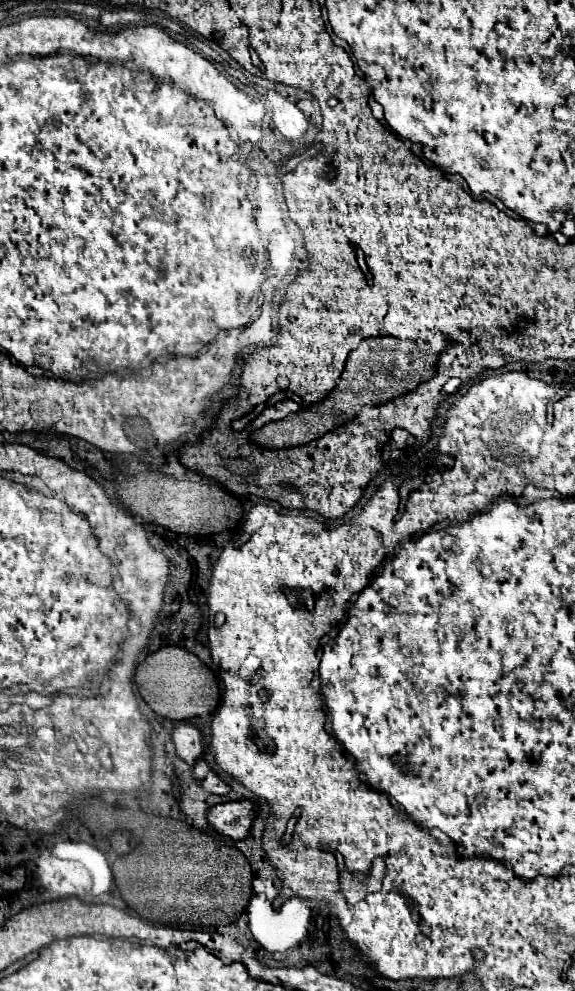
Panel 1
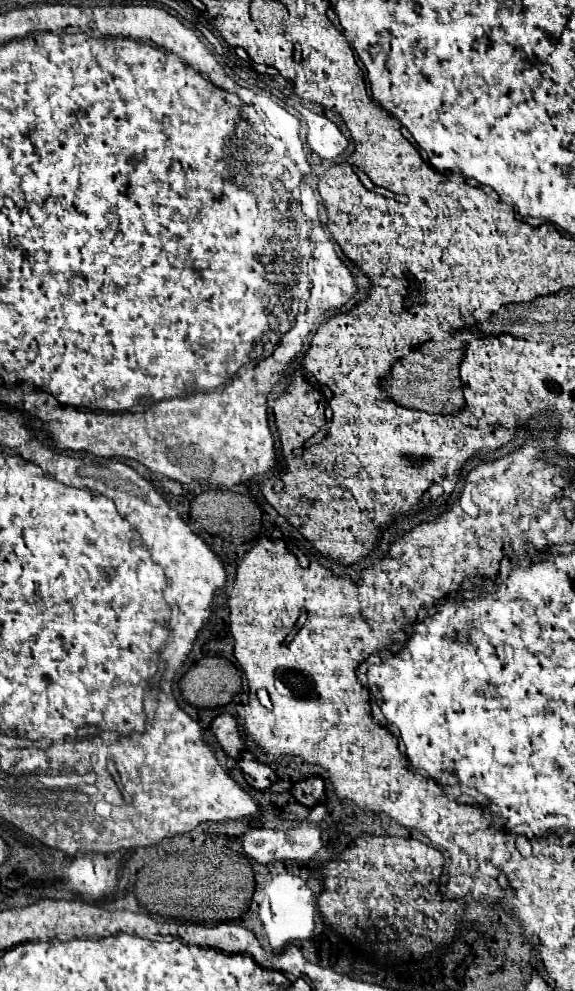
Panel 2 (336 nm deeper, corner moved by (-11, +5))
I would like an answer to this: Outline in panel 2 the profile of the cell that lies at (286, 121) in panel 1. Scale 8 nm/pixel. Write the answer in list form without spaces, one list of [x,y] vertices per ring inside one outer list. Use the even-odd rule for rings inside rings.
[[[302,109],[300,113],[308,123],[308,145],[314,153],[318,153],[322,159],[334,161],[346,151],[348,139],[330,119],[326,119],[324,115],[316,115],[308,109]]]

